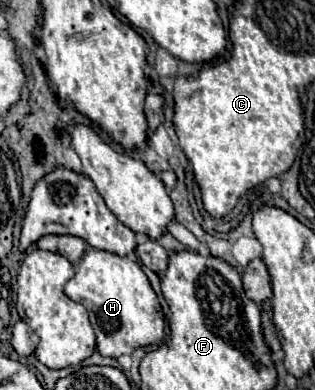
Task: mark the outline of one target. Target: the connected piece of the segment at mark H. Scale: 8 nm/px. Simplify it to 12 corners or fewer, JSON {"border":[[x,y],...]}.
{"border":[[87,250],[65,294],[85,304],[101,356],[165,338],[139,262]]}

